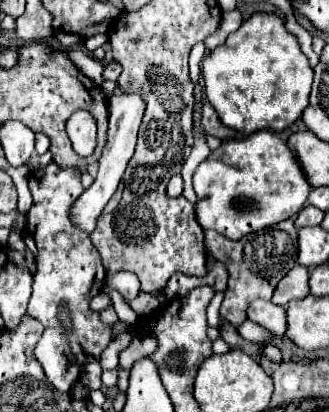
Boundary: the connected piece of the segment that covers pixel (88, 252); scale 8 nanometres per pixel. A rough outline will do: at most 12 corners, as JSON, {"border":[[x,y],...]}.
{"border":[[48,163],[22,237],[36,255],[28,313],[56,327],[72,313],[80,365],[112,327],[90,309],[106,271],[68,209],[80,169]]}

